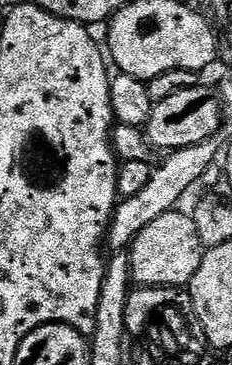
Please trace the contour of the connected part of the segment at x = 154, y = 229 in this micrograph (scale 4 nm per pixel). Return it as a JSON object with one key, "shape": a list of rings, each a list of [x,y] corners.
{"shape":[[[172,211],[161,215],[161,219],[153,219],[153,223],[149,223],[149,227],[145,227],[145,231],[141,231],[141,235],[137,235],[135,242],[130,245],[131,279],[136,286],[152,285],[158,289],[187,287],[190,286],[193,275],[197,275],[197,267],[201,267],[205,250],[197,235],[194,216],[187,214],[186,217],[179,212]]]}

